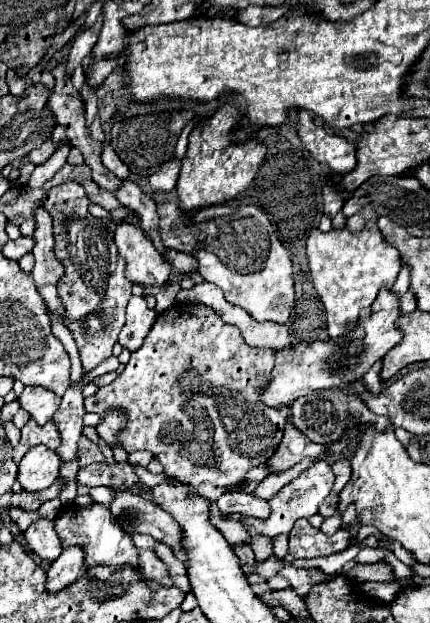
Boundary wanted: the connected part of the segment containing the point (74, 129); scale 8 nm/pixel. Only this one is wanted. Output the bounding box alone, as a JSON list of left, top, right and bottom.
[48,62,122,194]

